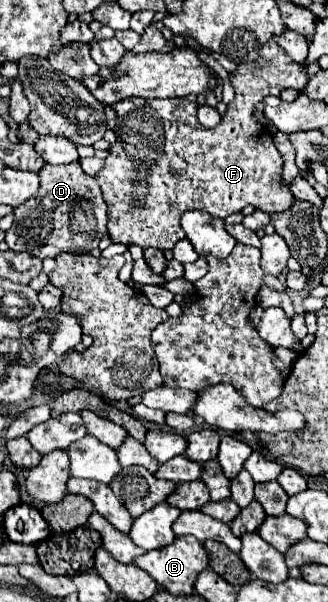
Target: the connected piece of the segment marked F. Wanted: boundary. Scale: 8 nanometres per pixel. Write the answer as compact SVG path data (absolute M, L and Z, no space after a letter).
M268 40L264 42L264 46L260 48L260 54L254 62L248 62L248 64L240 64L236 71L229 75L230 82L235 91L235 98L230 104L228 104L228 110L226 114L222 116L222 122L218 128L204 128L198 118L196 118L196 110L198 110L198 102L196 102L196 96L188 96L188 98L166 98L166 100L144 100L144 98L126 98L124 102L116 102L112 104L116 116L118 116L118 122L116 122L116 144L110 148L110 154L106 158L106 164L104 168L96 174L96 180L102 188L102 194L104 194L104 200L108 204L108 236L112 242L118 242L118 244L126 244L126 246L140 246L140 248L162 248L162 250L172 250L174 244L178 240L184 240L186 234L184 230L180 228L180 216L188 210L204 210L216 218L226 218L228 214L234 214L234 212L240 212L244 206L252 204L256 206L258 210L262 212L268 212L268 214L274 214L274 212L282 212L282 210L288 210L294 196L292 192L280 184L280 174L282 174L282 156L280 152L276 150L274 146L274 140L272 140L272 134L262 134L262 126L254 122L252 118L252 112L254 112L254 106L258 102L264 100L264 96L268 94L280 94L282 90L286 88L294 88L294 90L300 90L306 82L308 82L308 76L306 76L306 70L302 68L302 64L298 62L292 62L292 58L286 56L286 52L276 44L276 40Z

